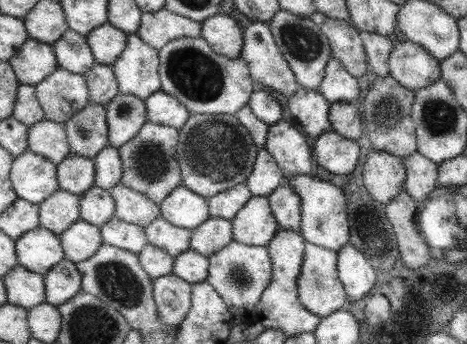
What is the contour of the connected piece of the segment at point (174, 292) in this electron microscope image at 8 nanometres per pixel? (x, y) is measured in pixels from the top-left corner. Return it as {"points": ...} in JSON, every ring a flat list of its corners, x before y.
{"points":[[175,273,154,280,154,298,164,325,179,328,184,323,192,309,193,286]]}

